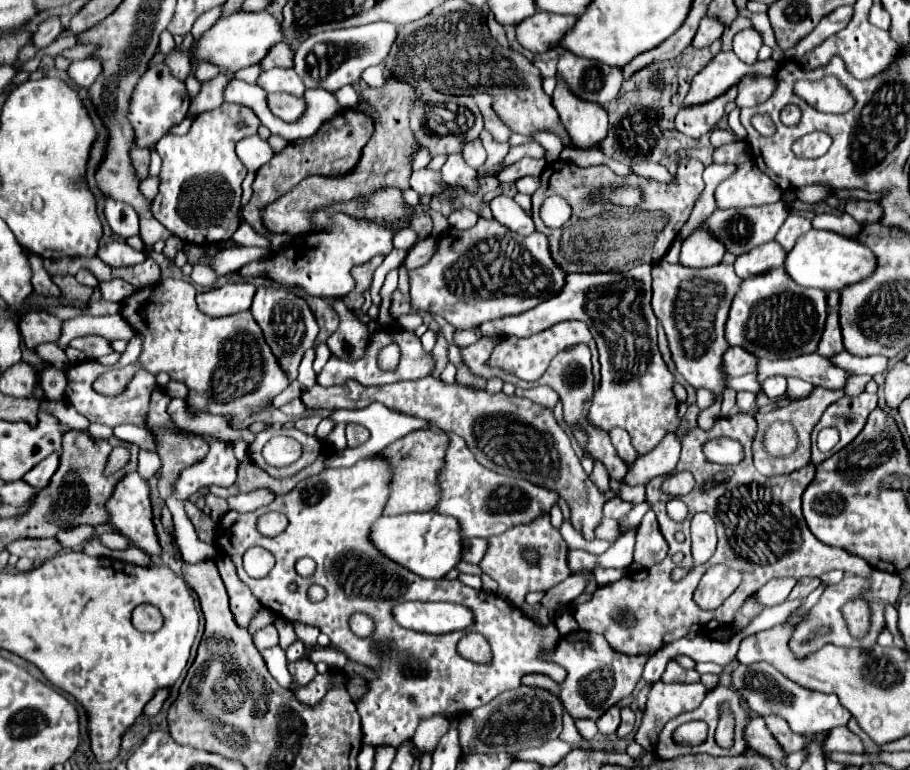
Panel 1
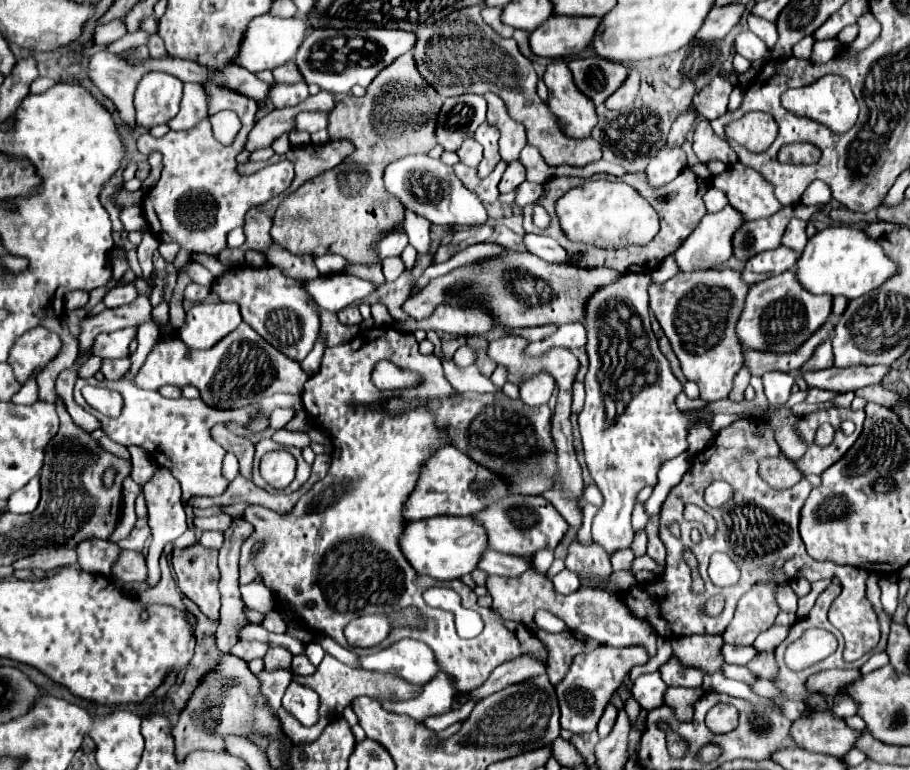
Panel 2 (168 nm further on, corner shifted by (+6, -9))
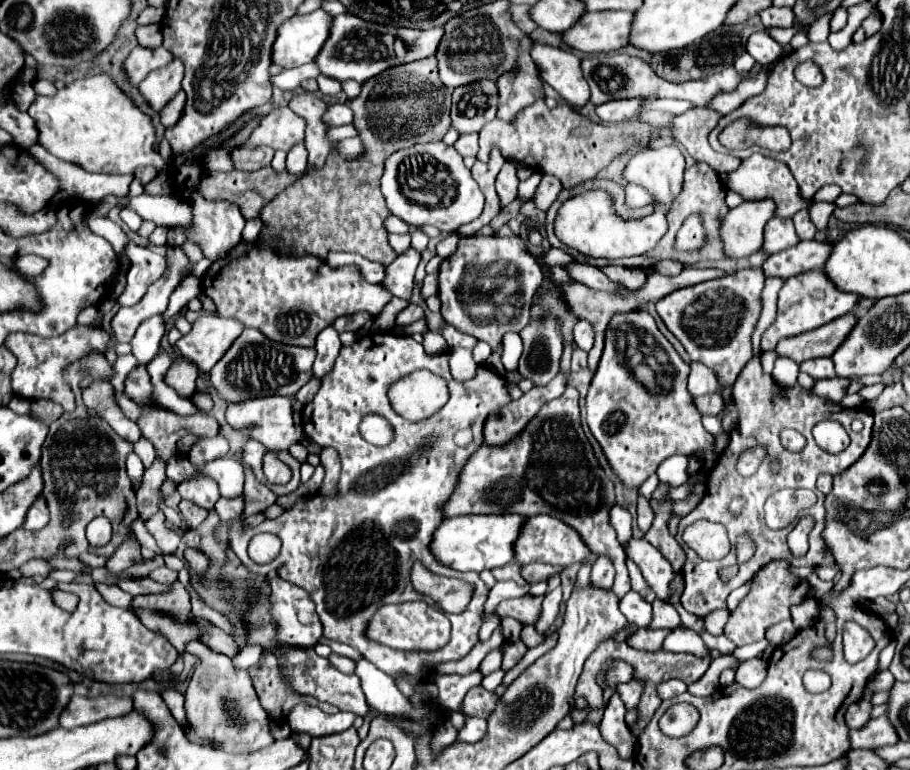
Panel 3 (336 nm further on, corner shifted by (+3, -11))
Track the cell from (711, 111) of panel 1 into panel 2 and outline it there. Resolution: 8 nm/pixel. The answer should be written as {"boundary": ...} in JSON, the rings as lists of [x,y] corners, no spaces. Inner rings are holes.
{"boundary":[[[663,147],[650,159],[644,172],[649,185],[658,188],[674,180],[686,166],[687,157],[683,150]]]}

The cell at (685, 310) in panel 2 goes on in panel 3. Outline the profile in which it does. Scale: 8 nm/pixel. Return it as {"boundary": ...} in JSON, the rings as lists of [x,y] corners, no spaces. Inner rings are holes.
{"boundary":[[[739,269],[725,277],[677,289],[657,301],[659,317],[683,343],[689,359],[709,367],[721,387],[731,387],[751,359],[751,333],[761,311],[759,293],[763,281],[761,269]]]}

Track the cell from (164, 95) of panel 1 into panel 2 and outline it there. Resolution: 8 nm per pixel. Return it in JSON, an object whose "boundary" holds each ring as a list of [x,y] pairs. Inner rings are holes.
{"boundary":[[[152,71],[142,77],[134,95],[136,123],[154,127],[170,121],[180,107],[182,81],[170,73]]]}

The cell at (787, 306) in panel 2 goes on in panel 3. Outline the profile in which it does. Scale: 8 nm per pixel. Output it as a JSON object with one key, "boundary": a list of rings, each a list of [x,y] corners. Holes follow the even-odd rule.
{"boundary":[[[809,271],[809,273],[789,277],[779,291],[777,317],[771,323],[771,327],[763,333],[763,339],[761,339],[763,351],[771,351],[773,345],[777,345],[777,341],[781,341],[785,337],[795,337],[809,329],[817,329],[817,327],[853,311],[857,301],[859,301],[859,297],[853,293],[841,293],[839,289],[833,289],[833,283],[825,277],[823,271]]]}

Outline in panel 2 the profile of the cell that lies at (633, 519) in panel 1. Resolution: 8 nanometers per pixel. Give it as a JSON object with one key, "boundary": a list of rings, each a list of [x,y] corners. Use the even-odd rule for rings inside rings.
{"boundary":[[[682,453],[670,461],[666,461],[660,471],[658,471],[658,483],[654,485],[654,493],[652,497],[646,501],[646,511],[648,515],[656,515],[660,505],[666,501],[668,493],[672,491],[672,487],[676,487],[680,481],[682,481],[682,475],[684,471],[688,471],[690,467],[690,455],[688,453]]]}

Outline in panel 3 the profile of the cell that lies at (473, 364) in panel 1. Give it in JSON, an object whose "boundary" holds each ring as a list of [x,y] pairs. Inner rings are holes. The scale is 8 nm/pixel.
{"boundary":[[[567,387],[565,393],[551,401],[547,405],[547,415],[537,415],[529,425],[525,427],[525,433],[517,437],[517,441],[511,441],[509,445],[503,445],[501,449],[489,449],[487,445],[481,445],[463,465],[457,485],[449,499],[441,505],[443,517],[457,517],[457,515],[469,515],[469,513],[485,513],[485,515],[507,515],[507,513],[517,513],[517,515],[537,515],[537,513],[547,513],[551,517],[561,519],[569,527],[573,527],[585,545],[589,547],[591,553],[599,555],[605,553],[613,557],[615,563],[615,585],[613,591],[619,597],[625,597],[631,591],[627,567],[625,567],[625,553],[617,541],[617,533],[609,525],[609,509],[615,503],[615,493],[613,493],[613,481],[611,477],[599,467],[591,445],[581,429],[579,421],[579,393],[575,387]]]}

